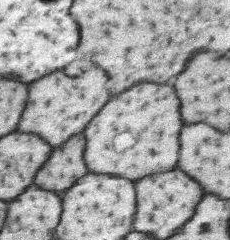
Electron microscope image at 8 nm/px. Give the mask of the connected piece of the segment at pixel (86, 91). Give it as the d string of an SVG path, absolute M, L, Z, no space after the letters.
M100 68L88 70L80 78L70 78L64 72L54 72L52 76L46 76L44 80L40 80L40 84L36 84L36 88L32 88L32 104L26 104L18 130L44 136L44 140L48 140L52 148L62 146L68 138L80 134L88 126L88 122L100 112L100 108L110 100L106 82L108 76Z

